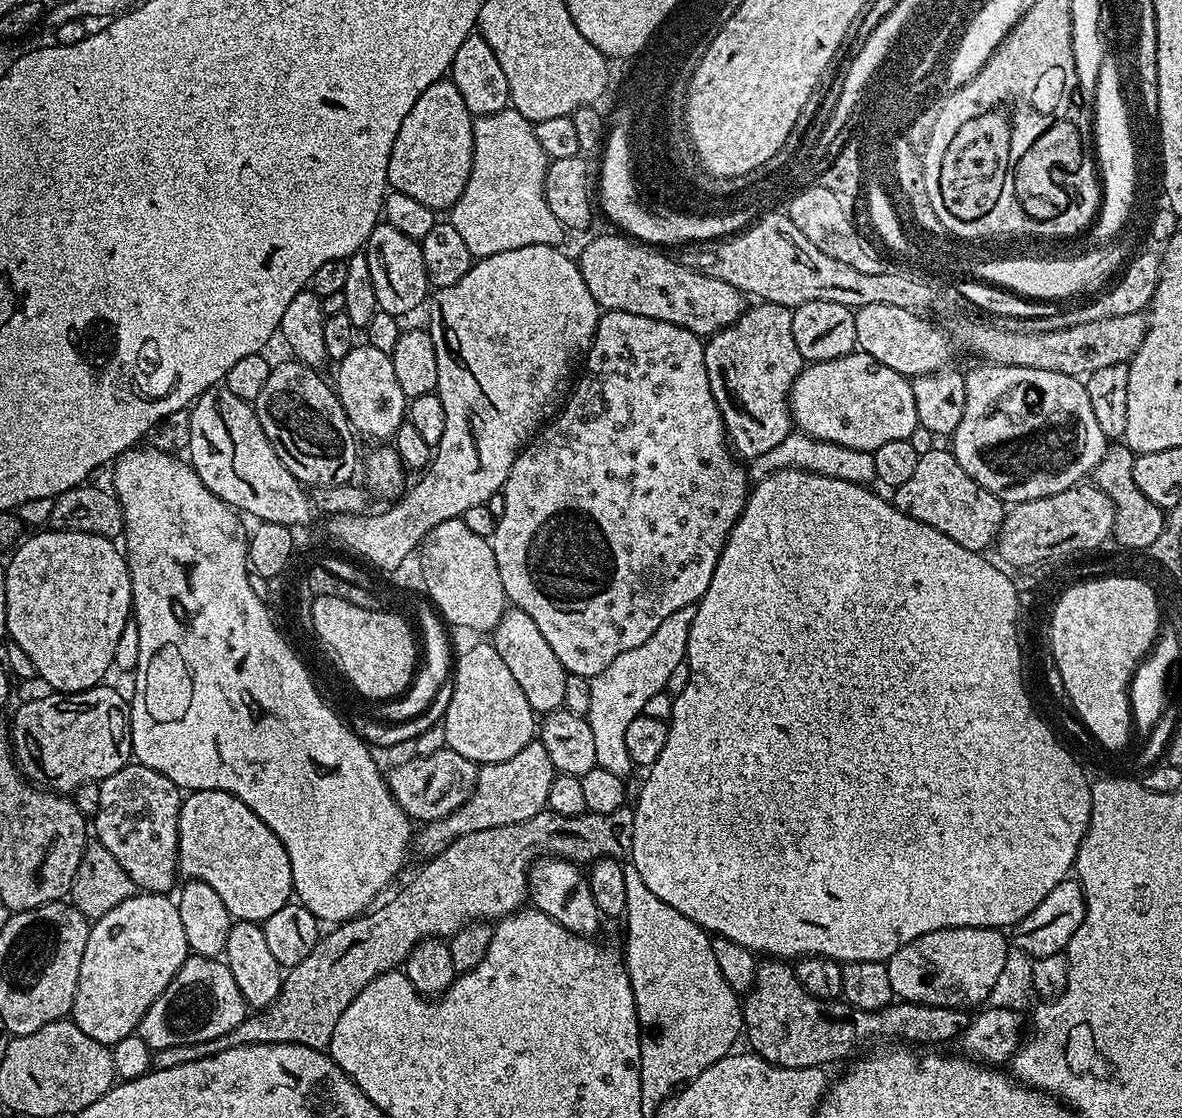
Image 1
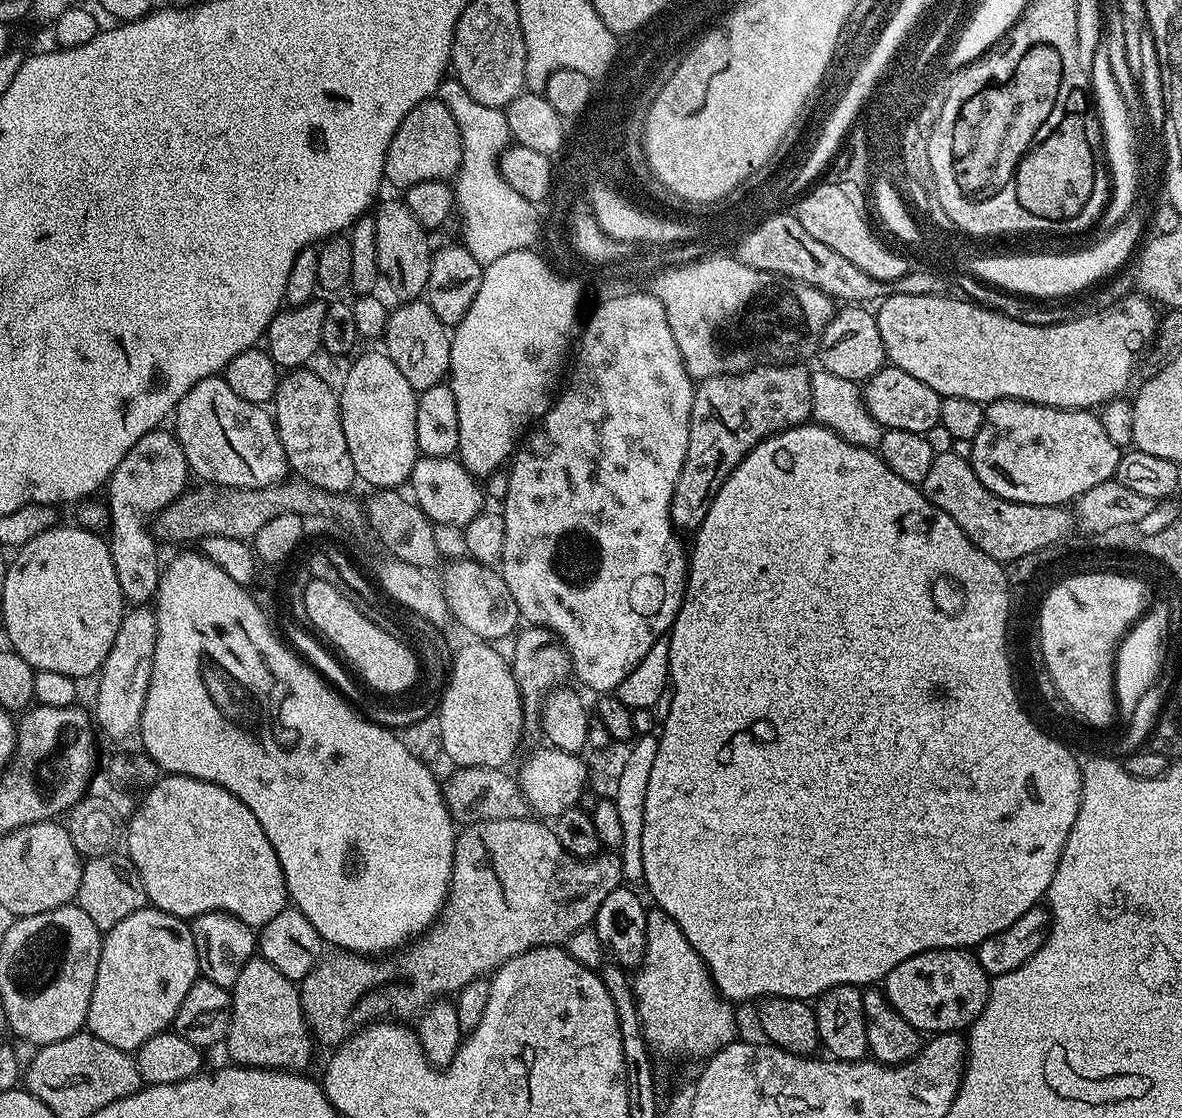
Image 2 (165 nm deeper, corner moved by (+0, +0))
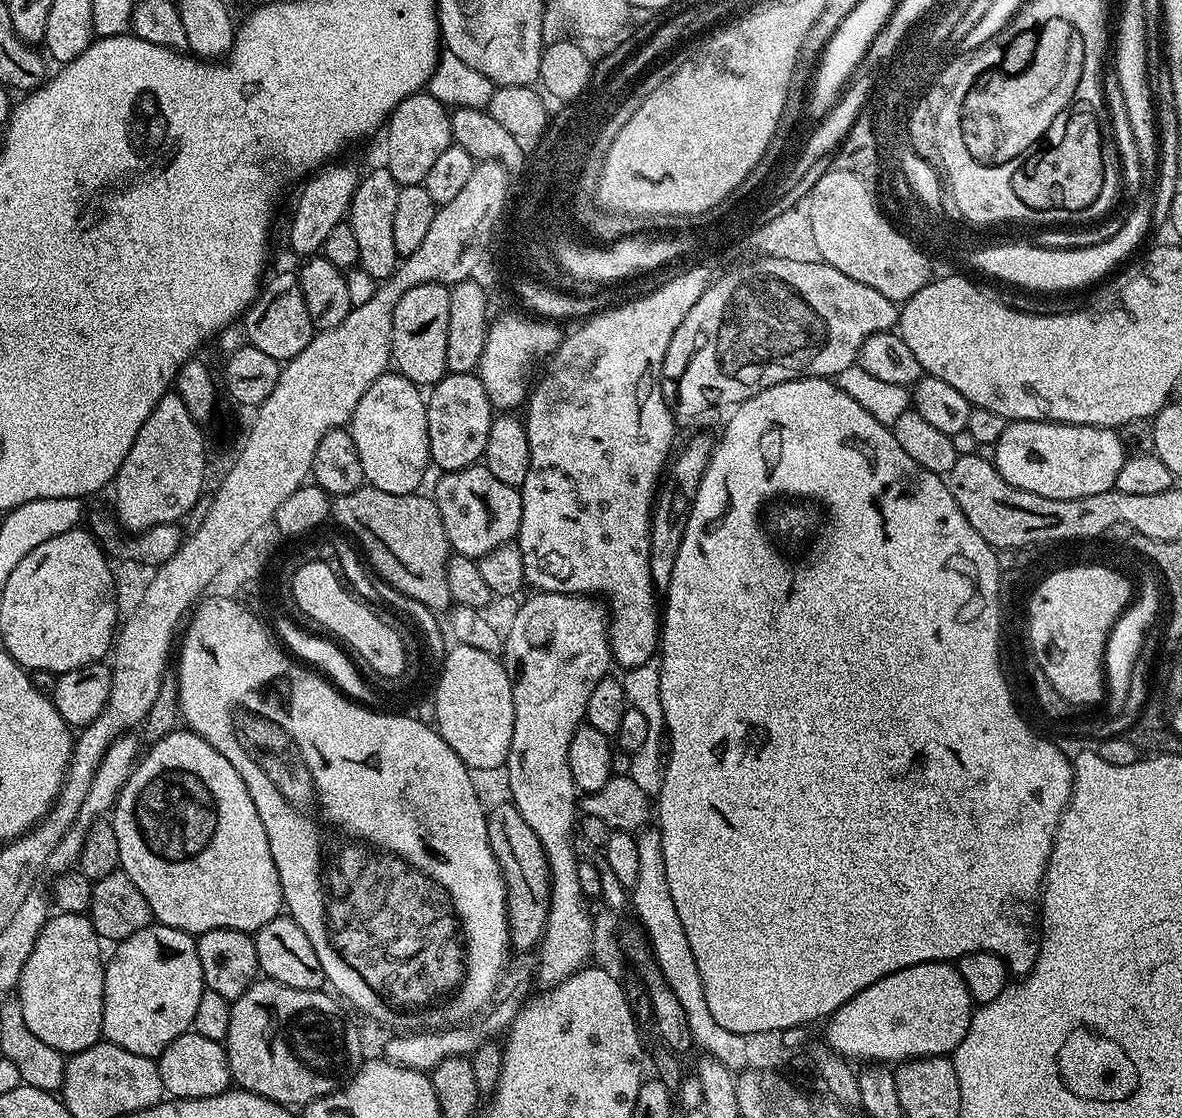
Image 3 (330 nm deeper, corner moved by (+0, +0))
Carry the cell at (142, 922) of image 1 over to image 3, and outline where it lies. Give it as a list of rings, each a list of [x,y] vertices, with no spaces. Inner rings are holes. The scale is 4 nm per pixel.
[[[153,922],[138,930],[138,934],[130,934],[130,938],[119,941],[115,948],[116,953],[112,960],[110,956],[104,969],[103,1039],[122,1046],[122,1050],[130,1050],[130,1054],[158,1058],[174,1038],[192,1028],[194,1014],[198,1014],[198,1001],[206,990],[202,962],[198,962],[196,936]]]

